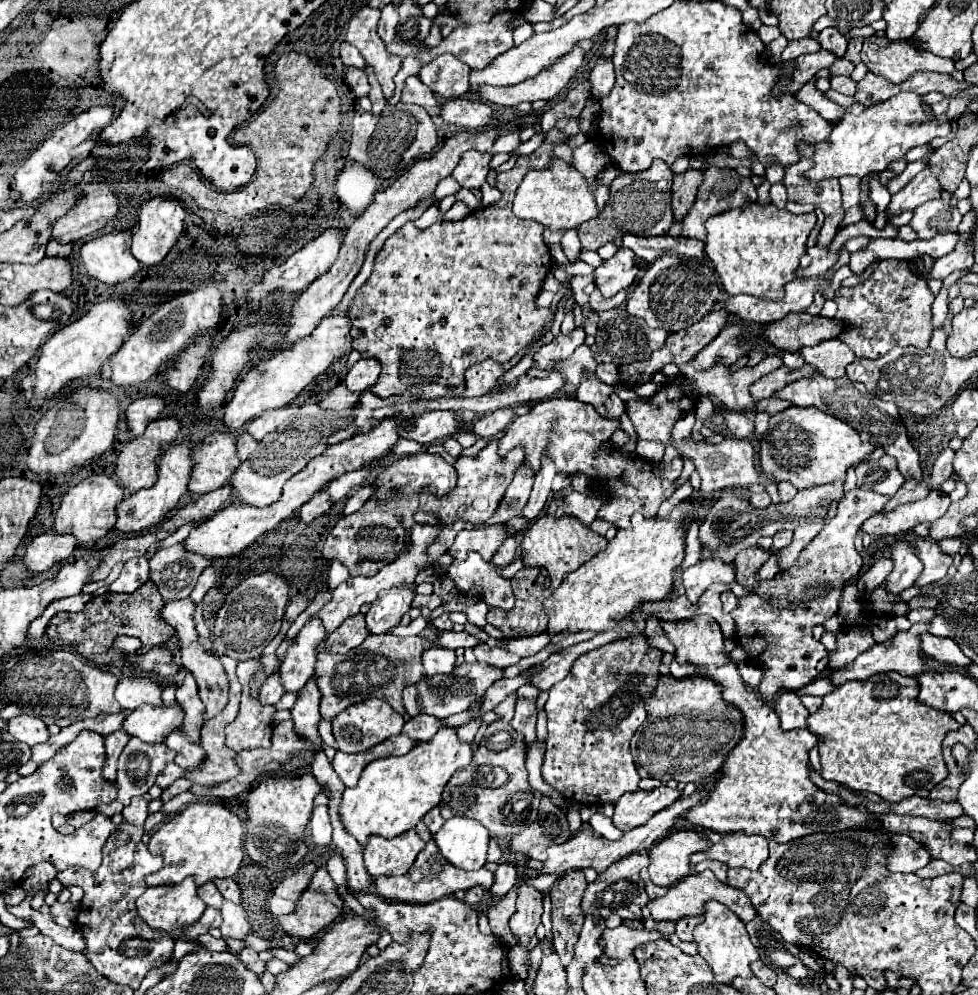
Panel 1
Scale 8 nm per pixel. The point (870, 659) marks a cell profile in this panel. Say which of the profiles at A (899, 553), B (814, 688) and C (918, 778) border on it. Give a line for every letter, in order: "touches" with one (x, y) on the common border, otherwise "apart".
A: apart
B: touches (830, 681)
C: touches (876, 674)

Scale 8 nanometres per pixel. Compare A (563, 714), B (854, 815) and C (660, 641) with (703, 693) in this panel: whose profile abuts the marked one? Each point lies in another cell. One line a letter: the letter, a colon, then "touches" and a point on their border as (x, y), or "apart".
A: touches (639, 727)
B: touches (735, 708)
C: apart

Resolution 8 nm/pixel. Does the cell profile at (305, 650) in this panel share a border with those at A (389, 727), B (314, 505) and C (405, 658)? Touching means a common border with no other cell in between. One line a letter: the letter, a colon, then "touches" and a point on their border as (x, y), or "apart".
A: apart
B: apart
C: touches (314, 664)

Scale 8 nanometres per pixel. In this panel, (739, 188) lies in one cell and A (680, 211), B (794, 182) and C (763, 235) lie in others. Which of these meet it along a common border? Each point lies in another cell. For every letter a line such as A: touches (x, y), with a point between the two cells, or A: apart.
A: touches (695, 197)
B: apart
C: touches (724, 212)

